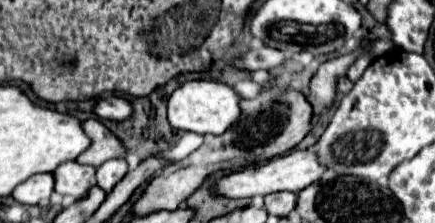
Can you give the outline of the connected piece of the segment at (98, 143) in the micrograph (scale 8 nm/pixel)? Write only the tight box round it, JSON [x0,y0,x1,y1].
[76,119,126,167]

